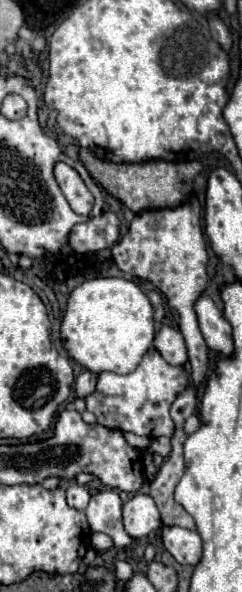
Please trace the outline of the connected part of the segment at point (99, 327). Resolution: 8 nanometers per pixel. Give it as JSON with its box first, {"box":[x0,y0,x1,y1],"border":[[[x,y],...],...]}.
{"box":[60,277,154,372],"border":[[[96,277],[76,286],[68,298],[60,326],[66,352],[90,372],[132,372],[154,340],[154,310],[146,294],[124,278]]]}

